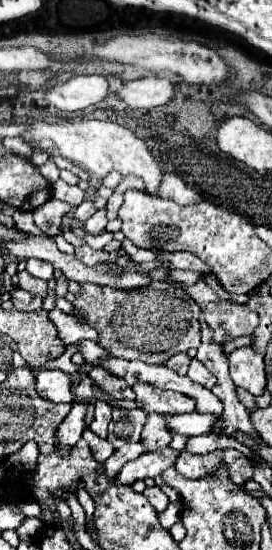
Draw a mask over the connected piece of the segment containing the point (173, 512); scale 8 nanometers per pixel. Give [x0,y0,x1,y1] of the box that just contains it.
[158,503,179,529]

